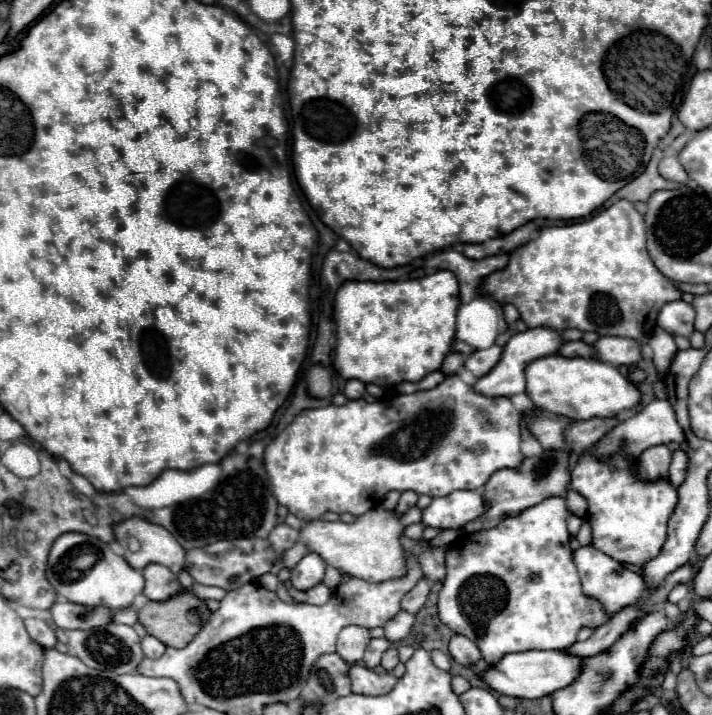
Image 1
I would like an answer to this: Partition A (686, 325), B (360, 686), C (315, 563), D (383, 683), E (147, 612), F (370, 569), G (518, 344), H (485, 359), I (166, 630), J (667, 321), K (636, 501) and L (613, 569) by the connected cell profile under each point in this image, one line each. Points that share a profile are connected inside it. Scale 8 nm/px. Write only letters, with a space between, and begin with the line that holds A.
A J
B D
C
E I
F
G
H
K
L

